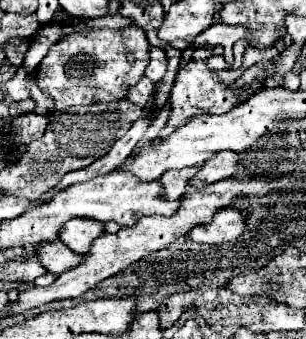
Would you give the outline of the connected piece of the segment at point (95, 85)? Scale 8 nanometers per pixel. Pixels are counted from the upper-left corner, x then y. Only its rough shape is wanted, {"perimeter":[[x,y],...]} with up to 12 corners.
{"perimeter":[[135,24],[55,42],[35,78],[55,110],[113,102],[143,76]]}

